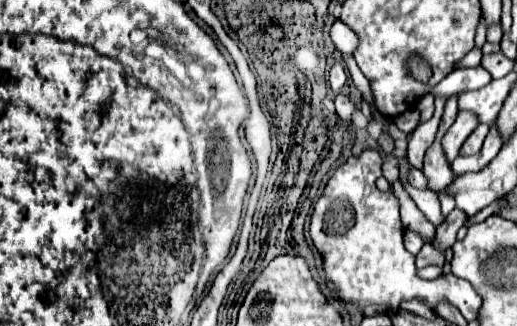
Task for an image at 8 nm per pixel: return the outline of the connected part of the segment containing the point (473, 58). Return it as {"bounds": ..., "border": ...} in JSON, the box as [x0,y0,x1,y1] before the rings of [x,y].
{"bounds":[458,47,482,67],"border":[[[474,47],[458,64],[459,67],[474,67],[480,65],[482,59],[482,50]]]}

